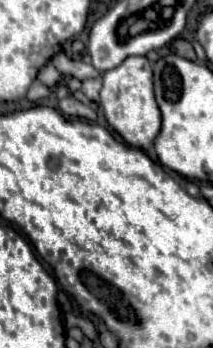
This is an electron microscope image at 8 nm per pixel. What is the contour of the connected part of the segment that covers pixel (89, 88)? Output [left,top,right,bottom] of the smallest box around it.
[81,79,101,101]

